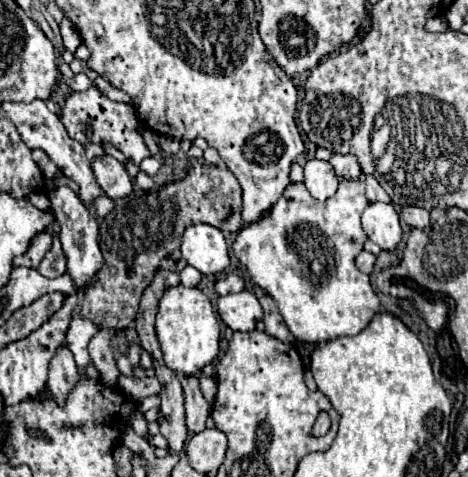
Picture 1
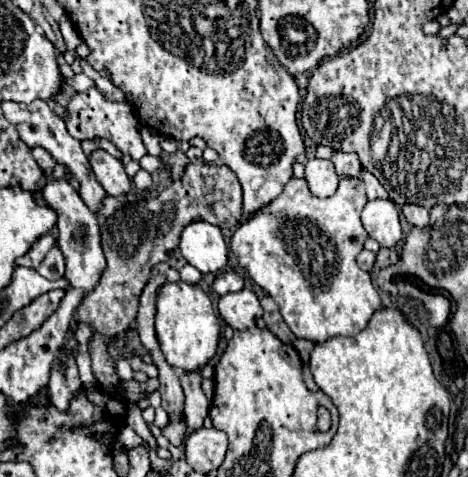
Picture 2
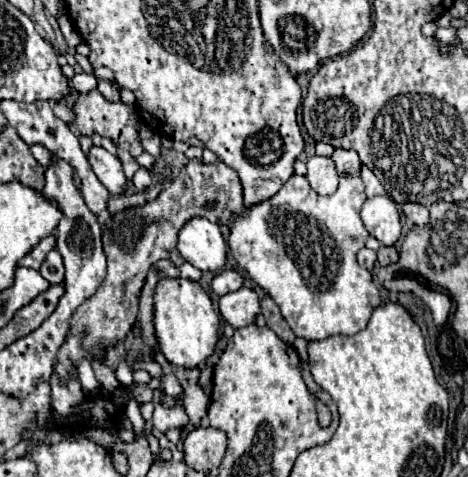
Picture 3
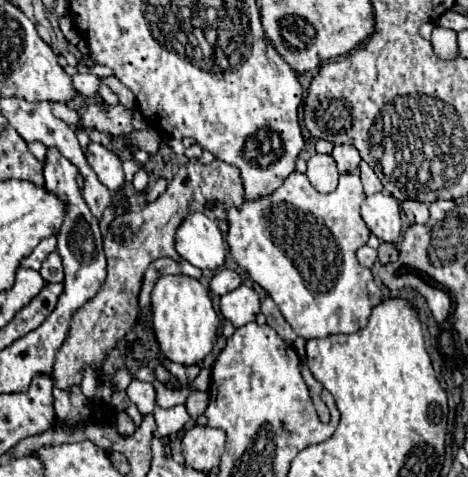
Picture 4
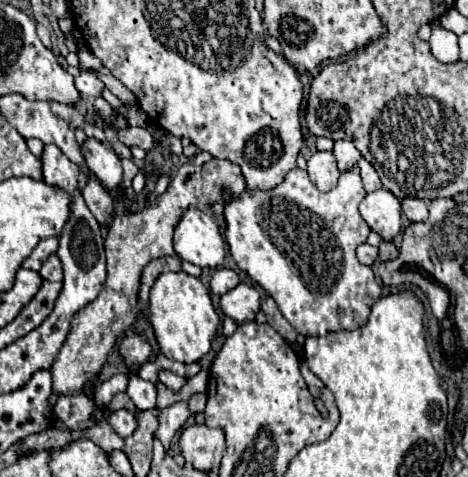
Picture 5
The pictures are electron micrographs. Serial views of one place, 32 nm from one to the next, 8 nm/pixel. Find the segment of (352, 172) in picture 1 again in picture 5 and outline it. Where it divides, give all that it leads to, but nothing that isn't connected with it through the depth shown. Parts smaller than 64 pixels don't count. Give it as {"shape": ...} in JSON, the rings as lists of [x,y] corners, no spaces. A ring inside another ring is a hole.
{"shape":[[[338,140],[334,144],[334,156],[336,156],[336,162],[338,162],[338,170],[340,172],[348,172],[348,170],[354,170],[358,160],[362,158],[360,152],[356,150],[356,146],[350,142],[350,140]]]}

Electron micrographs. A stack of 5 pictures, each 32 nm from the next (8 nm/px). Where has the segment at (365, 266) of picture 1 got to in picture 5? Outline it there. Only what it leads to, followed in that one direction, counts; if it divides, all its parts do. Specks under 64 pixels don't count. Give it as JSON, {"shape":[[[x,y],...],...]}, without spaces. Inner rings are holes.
{"shape":[[[360,244],[360,248],[356,252],[358,252],[358,260],[364,266],[372,266],[374,260],[376,260],[376,256],[378,256],[378,248],[372,248],[370,244]]]}

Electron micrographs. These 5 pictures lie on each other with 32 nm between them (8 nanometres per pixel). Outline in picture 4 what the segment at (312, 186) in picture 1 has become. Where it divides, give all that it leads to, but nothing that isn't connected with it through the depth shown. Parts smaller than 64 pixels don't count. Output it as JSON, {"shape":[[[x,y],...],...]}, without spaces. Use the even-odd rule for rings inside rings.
{"shape":[[[314,154],[308,160],[308,172],[306,172],[310,184],[320,192],[328,194],[334,192],[338,186],[338,170],[336,162],[328,154]]]}

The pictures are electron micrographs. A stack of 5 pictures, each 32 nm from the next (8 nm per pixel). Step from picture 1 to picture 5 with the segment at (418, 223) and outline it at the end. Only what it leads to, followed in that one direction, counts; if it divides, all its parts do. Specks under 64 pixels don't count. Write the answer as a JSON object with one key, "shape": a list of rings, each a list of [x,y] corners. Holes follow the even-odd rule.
{"shape":[[[406,198],[402,200],[402,212],[410,222],[426,222],[428,220],[428,206],[424,200]]]}

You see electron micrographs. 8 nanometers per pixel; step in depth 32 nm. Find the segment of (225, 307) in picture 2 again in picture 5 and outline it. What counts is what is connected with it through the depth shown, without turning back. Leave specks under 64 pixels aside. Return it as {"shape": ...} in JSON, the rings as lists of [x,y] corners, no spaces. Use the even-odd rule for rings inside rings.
{"shape":[[[240,282],[234,290],[226,292],[220,298],[220,308],[224,316],[232,318],[238,326],[252,322],[254,316],[260,312],[260,294],[252,286]]]}

